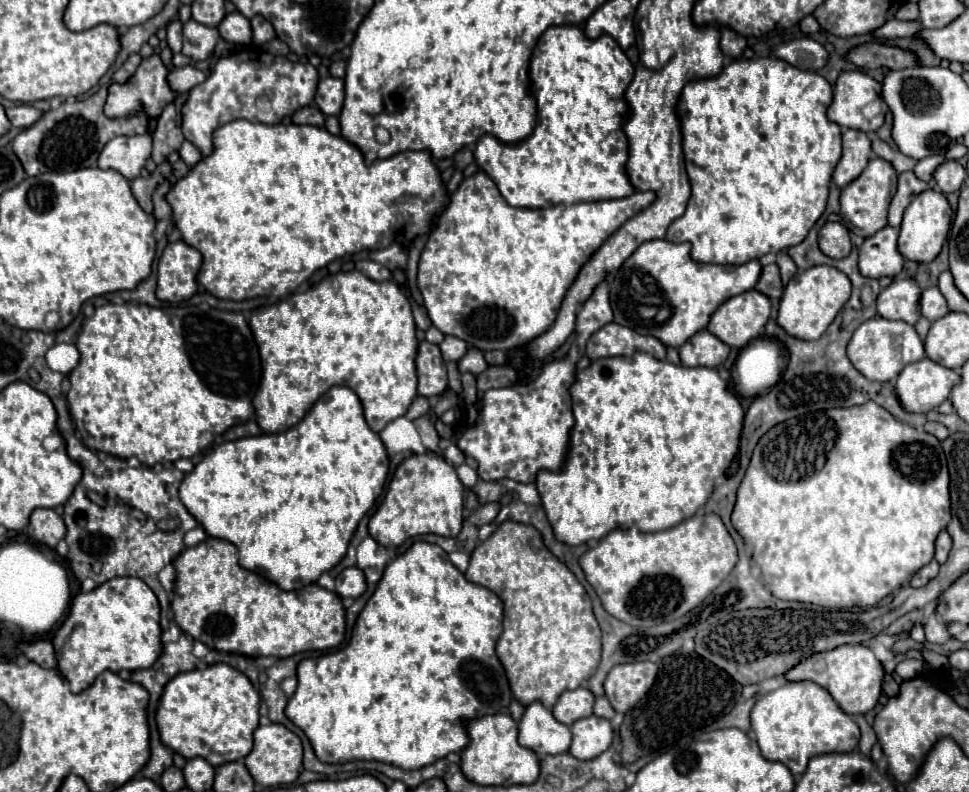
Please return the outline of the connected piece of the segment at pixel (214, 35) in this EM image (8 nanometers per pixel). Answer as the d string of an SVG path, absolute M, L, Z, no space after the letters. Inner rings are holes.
M189 20L183 24L183 54L189 56L193 62L205 60L219 40L219 30Z

